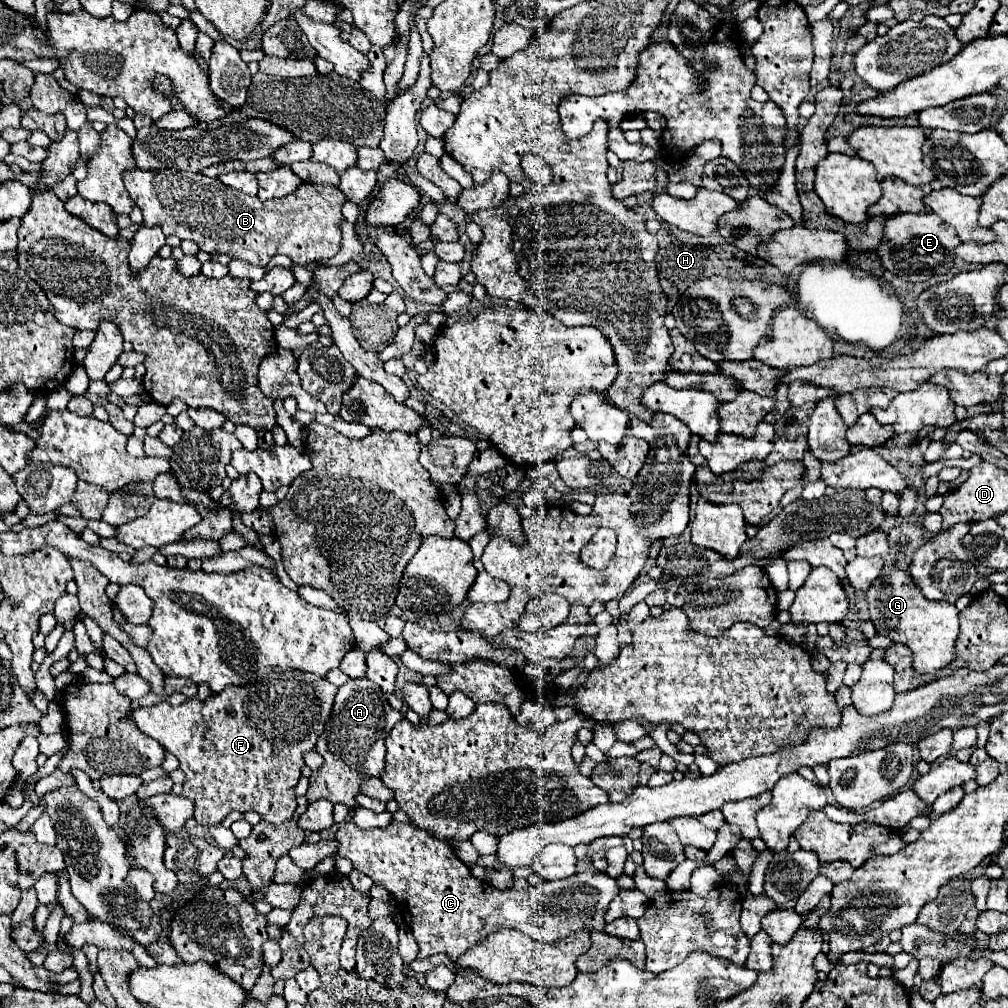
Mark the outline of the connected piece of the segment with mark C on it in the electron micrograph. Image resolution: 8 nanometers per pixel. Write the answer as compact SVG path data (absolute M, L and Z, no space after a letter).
M394 820L386 828L372 830L360 830L356 824L344 822L336 832L336 840L340 842L338 854L394 896L398 912L420 946L420 958L446 954L450 962L456 962L464 950L484 942L502 928L516 928L544 944L552 944L582 928L588 932L604 930L604 912L620 892L614 878L592 868L578 868L578 874L566 880L544 882L538 888L498 890L484 880L476 880L450 844L416 830L412 824Z

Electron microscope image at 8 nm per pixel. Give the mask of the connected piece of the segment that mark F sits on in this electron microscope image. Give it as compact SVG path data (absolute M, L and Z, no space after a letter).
M286 670L286 672L272 672L266 680L260 680L260 682L254 682L254 688L248 684L248 686L228 686L222 690L222 694L214 694L210 696L208 700L200 700L198 696L192 696L188 698L186 702L178 704L178 706L172 706L172 704L166 704L166 702L160 702L160 704L154 704L154 706L146 706L146 708L140 708L140 710L134 710L130 714L130 718L136 722L136 726L150 738L158 740L160 746L164 746L166 752L174 754L178 760L180 760L180 770L186 774L186 780L184 780L184 792L182 796L192 800L196 804L196 812L194 812L194 818L198 820L198 824L218 824L222 822L222 818L230 812L230 810L238 810L238 812L246 812L246 810L254 810L262 816L262 820L266 822L272 822L272 824L282 824L286 820L292 818L294 810L296 810L296 794L294 794L294 786L298 784L298 778L302 774L302 766L304 766L304 754L306 752L312 752L316 748L316 738L324 732L324 726L332 714L332 706L334 706L334 694L336 694L336 686L330 684L326 678L320 678L318 674L306 674L304 670Z

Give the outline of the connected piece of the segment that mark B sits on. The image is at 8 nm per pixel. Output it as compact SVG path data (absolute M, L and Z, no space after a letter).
M132 168L122 174L122 180L124 180L124 186L126 186L130 198L134 200L134 204L142 208L146 226L158 224L158 226L162 226L166 236L176 234L182 240L194 240L200 246L200 250L204 250L208 254L214 254L214 252L226 254L230 258L246 260L254 266L266 266L274 254L286 254L292 262L306 266L308 262L322 262L340 252L342 232L340 232L338 224L342 220L340 208L346 198L344 198L344 194L340 194L340 190L336 186L330 186L330 184L322 186L322 184L302 182L296 192L292 192L284 198L262 202L260 198L244 196L242 192L236 192L236 190L224 186L216 178L212 180L204 174L192 174L188 170L176 170L176 168L152 170L152 172Z

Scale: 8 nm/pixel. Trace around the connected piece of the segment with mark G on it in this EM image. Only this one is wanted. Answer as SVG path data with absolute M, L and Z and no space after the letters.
M894 568L890 574L880 576L868 588L866 596L868 596L868 604L870 604L870 620L874 622L876 632L890 636L894 642L906 644L914 652L914 668L920 674L934 672L954 660L954 642L958 636L958 610L956 610L956 606L950 602L928 602L928 598L924 598L920 594L920 588L912 582L912 578L908 578L908 570Z

